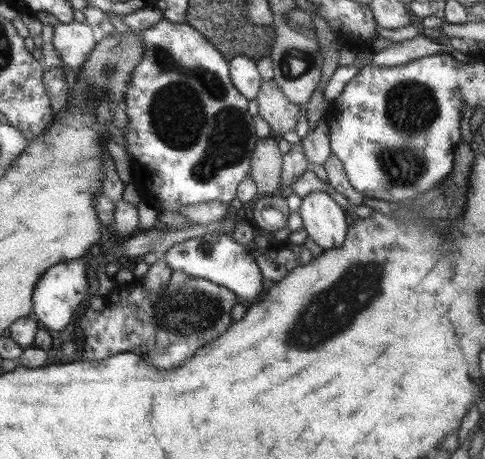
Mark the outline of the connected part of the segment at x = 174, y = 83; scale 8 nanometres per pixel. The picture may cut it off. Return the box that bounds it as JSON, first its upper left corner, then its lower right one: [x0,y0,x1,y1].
[123,18,258,214]

